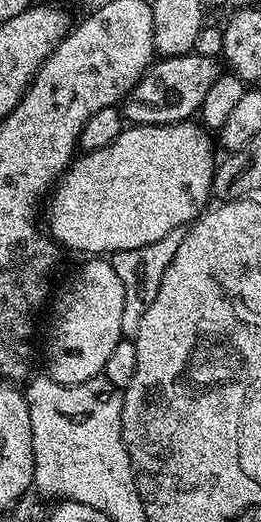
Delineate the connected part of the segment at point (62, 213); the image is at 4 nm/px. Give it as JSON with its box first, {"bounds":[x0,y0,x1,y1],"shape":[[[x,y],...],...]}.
{"bounds":[44,120,216,256],"shape":[[[194,120],[167,126],[134,124],[123,129],[122,134],[108,144],[108,148],[75,157],[53,187],[44,210],[44,226],[49,237],[59,247],[83,250],[86,256],[113,256],[117,250],[144,248],[144,244],[161,240],[168,236],[168,232],[189,227],[207,209],[206,201],[212,198],[216,161],[215,143],[212,138],[210,143],[209,136],[211,138]]]}

